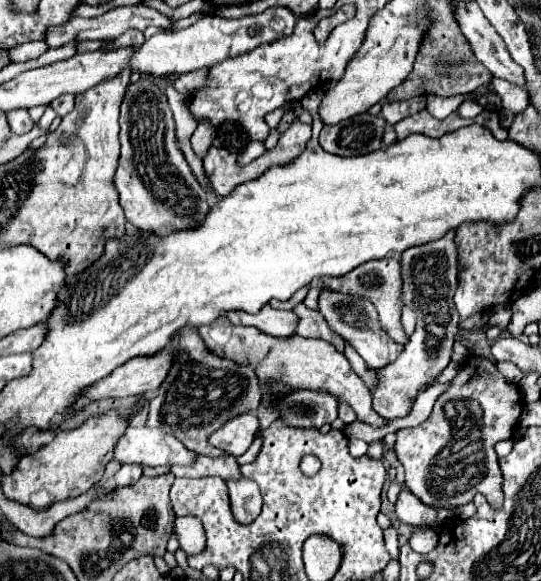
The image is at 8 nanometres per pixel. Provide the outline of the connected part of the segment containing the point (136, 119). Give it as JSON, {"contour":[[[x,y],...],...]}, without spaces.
{"contour":[[[142,73],[136,83],[130,83],[120,107],[120,165],[114,175],[114,185],[126,219],[144,231],[168,235],[180,229],[196,227],[208,213],[208,195],[190,171],[182,151],[176,145],[172,111],[166,101],[162,83]]]}

